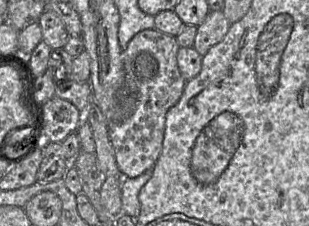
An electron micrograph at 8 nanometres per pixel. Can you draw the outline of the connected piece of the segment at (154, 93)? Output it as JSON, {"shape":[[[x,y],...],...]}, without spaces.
{"shape":[[[153,28],[135,34],[122,50],[124,91],[135,97],[136,108],[122,123],[109,123],[109,138],[124,178],[135,178],[151,169],[162,151],[166,113],[179,101],[186,84],[177,64],[179,48],[176,36]]]}

